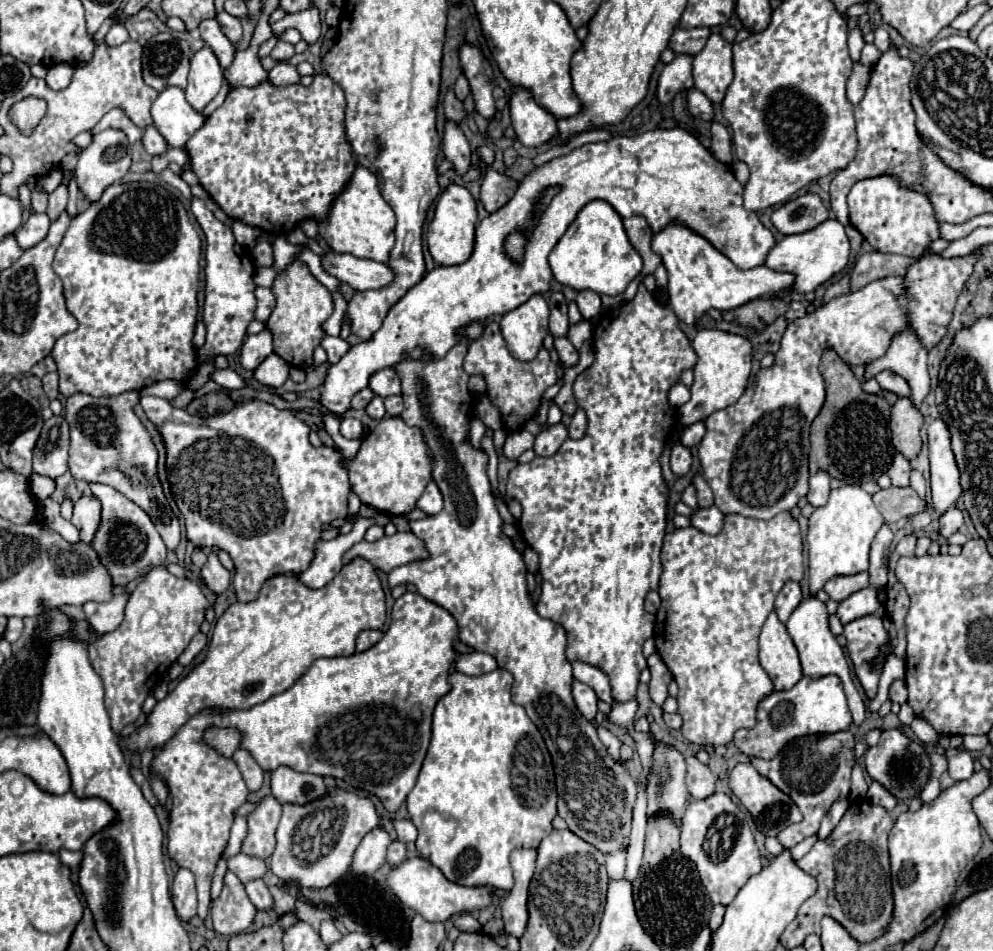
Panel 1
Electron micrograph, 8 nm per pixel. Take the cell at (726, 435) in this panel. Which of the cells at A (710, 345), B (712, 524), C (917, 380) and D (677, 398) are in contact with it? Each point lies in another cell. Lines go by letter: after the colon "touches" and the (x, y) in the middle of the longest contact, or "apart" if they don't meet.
A: touches (733, 403)
B: touches (718, 508)
C: touches (891, 339)
D: apart

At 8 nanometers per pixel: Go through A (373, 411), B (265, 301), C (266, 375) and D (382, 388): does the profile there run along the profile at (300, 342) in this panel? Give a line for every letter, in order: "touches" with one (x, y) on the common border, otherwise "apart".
A: apart
B: touches (274, 306)
C: touches (281, 358)
D: apart

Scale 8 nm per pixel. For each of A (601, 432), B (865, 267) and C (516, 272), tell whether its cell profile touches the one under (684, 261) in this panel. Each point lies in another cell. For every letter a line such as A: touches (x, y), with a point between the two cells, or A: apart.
A: touches (673, 313)
B: apart
C: touches (710, 243)

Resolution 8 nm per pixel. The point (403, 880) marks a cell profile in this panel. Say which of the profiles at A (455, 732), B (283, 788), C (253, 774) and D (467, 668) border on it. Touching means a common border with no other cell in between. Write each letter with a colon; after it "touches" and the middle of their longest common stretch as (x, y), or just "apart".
A: touches (447, 878)
B: apart
C: apart
D: apart

